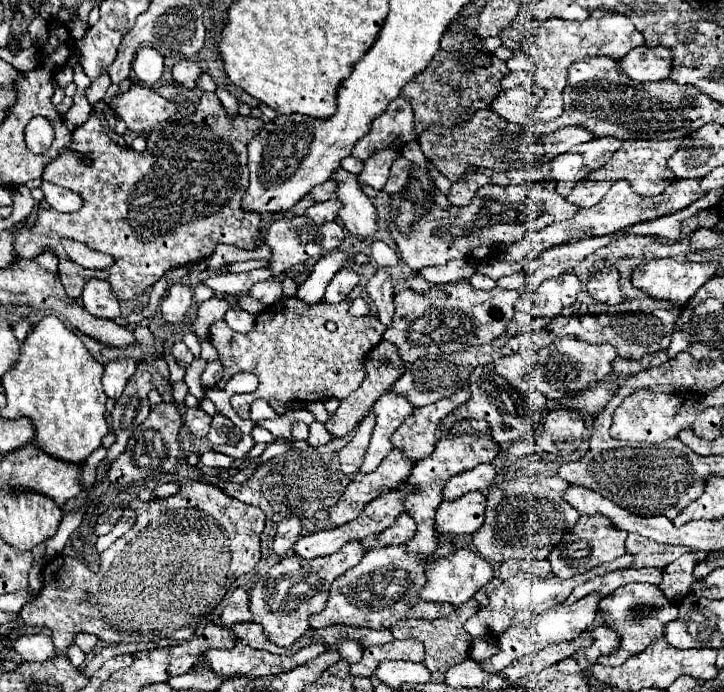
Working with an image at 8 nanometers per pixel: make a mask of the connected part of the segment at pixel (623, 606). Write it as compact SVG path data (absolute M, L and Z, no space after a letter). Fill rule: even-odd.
M628 583L616 589L611 595L601 599L599 603L599 613L601 619L607 627L613 627L617 635L621 635L621 647L613 655L602 656L599 658L601 665L621 665L627 657L641 653L651 641L663 637L663 625L677 619L677 607L672 605L664 596L663 592L655 585L649 583ZM637 605L654 606L654 611L642 611L637 609Z

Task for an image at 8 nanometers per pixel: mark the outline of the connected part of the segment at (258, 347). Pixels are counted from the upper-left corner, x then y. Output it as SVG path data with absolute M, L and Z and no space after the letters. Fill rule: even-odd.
M283 297L279 303L269 305L261 315L257 315L255 325L247 333L237 333L227 323L217 321L211 327L211 345L221 353L221 365L223 365L223 377L217 383L217 387L225 387L229 377L235 373L253 373L259 379L259 385L253 393L241 393L231 397L231 407L237 411L239 417L249 419L251 417L251 403L257 399L263 401L279 401L279 403L291 403L291 401L321 401L321 399L345 399L351 391L355 391L363 377L365 371L361 367L361 361L369 353L373 345L381 341L381 335L385 331L385 325L379 321L375 315L361 315L355 317L349 313L351 301L343 299L341 303L315 303L309 305L297 297Z

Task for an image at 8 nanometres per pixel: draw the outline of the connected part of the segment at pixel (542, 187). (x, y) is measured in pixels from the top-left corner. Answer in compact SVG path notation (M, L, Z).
M527 183L517 187L483 185L481 189L477 189L473 201L465 207L451 205L449 209L441 209L433 203L433 207L429 207L429 213L425 211L425 215L417 219L417 227L413 227L409 235L405 235L397 231L397 195L401 195L401 191L389 197L387 231L395 241L401 259L413 271L421 271L427 265L443 265L455 257L465 257L469 249L477 245L489 245L493 241L515 243L521 239L521 235L539 231L555 221L565 221L579 211L579 207L567 203L567 199L561 197L551 183Z

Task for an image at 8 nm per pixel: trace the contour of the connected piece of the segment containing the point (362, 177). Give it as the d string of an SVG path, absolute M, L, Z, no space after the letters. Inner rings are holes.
M383 149L363 163L363 171L357 175L361 183L371 185L373 189L383 189L389 179L389 167L397 157L397 149Z

